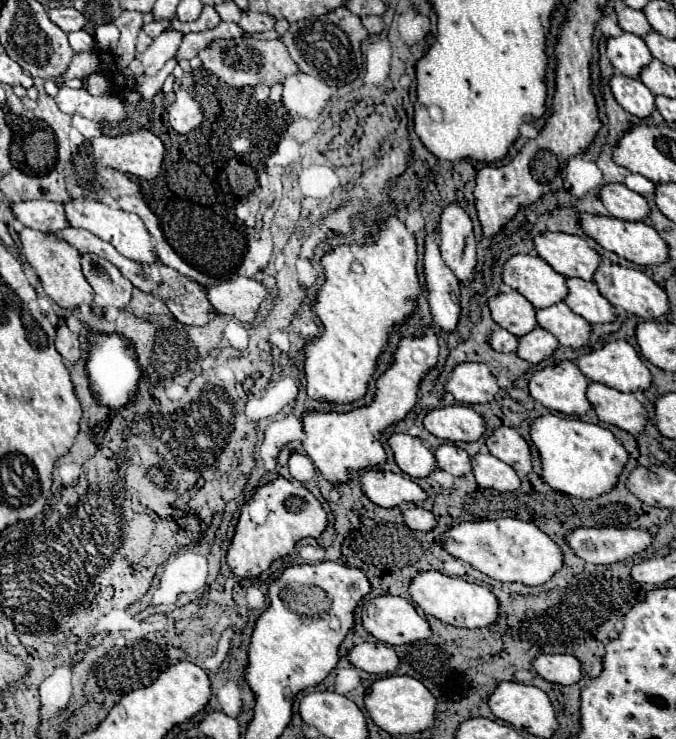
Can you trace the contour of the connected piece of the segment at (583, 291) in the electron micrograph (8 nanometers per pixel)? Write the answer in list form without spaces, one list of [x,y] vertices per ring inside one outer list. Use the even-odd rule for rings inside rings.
[[[566,279],[568,295],[564,303],[588,323],[608,323],[614,321],[614,313],[610,303],[600,295],[598,287],[592,281],[584,279]]]

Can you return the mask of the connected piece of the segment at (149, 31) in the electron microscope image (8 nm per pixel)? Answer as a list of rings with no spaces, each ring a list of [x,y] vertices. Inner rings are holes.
[[[174,14],[174,16],[172,16],[171,18],[167,18],[162,21],[152,21],[147,24],[144,24],[142,29],[147,35],[154,39],[155,37],[160,35],[162,31],[168,28],[175,19],[177,19],[176,14]]]

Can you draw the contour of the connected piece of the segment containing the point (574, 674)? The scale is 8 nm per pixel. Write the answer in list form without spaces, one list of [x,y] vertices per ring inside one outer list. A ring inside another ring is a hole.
[[[544,653],[544,655],[538,655],[532,661],[532,665],[534,665],[534,671],[550,683],[572,685],[582,677],[580,661],[574,655]]]

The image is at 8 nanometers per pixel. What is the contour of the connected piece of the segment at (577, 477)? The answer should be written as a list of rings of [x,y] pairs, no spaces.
[[[546,413],[534,419],[530,425],[530,437],[540,453],[542,479],[552,489],[570,497],[594,499],[610,491],[616,485],[618,475],[622,473],[628,459],[626,449],[614,439],[608,429],[556,413]]]

